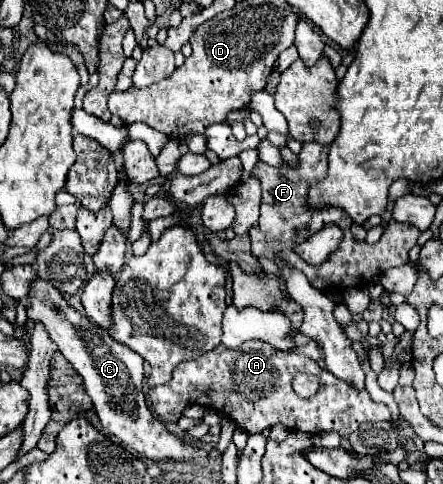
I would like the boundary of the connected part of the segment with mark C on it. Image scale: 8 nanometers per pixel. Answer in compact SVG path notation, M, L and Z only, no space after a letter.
M35 279L29 287L27 297L27 319L33 323L43 323L49 337L55 341L63 357L73 365L73 369L83 377L85 391L89 393L101 425L123 445L131 447L137 455L147 461L179 461L195 467L207 467L211 455L207 449L189 445L167 431L167 427L155 419L143 397L143 357L133 349L119 345L109 337L105 329L91 323L89 317L81 315L75 307L65 301L65 297L43 279Z

